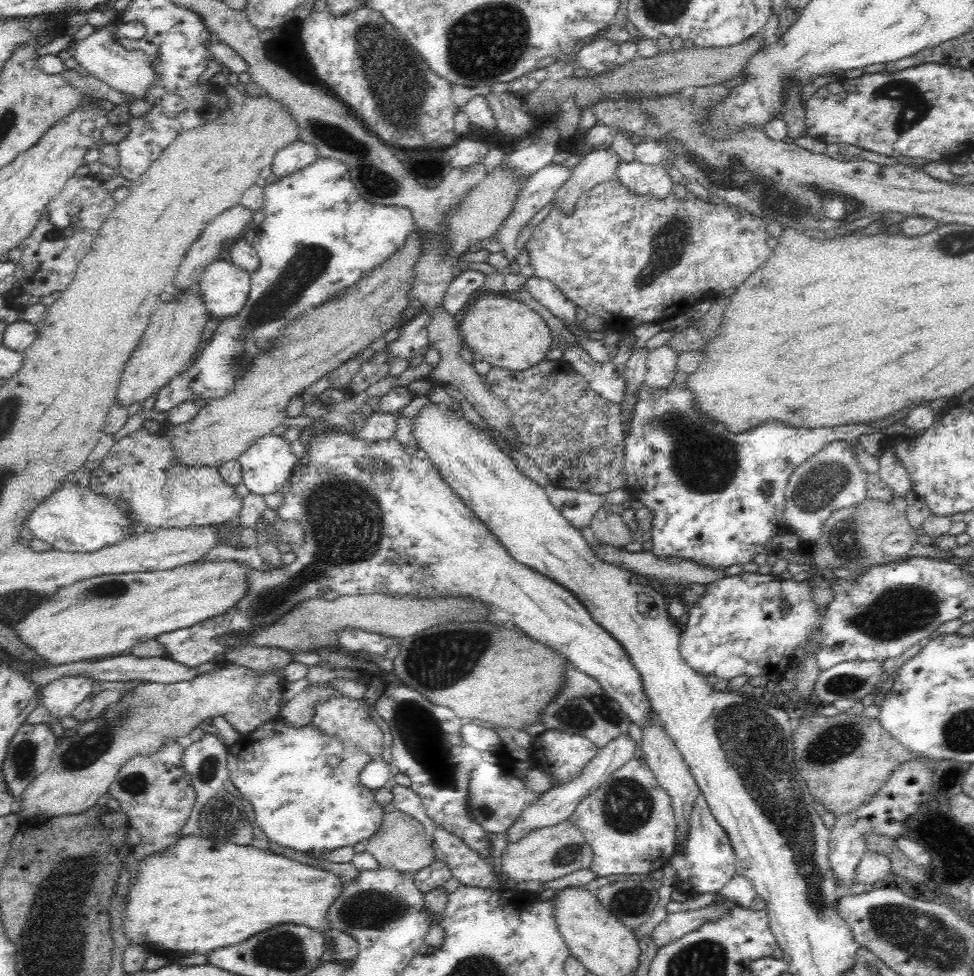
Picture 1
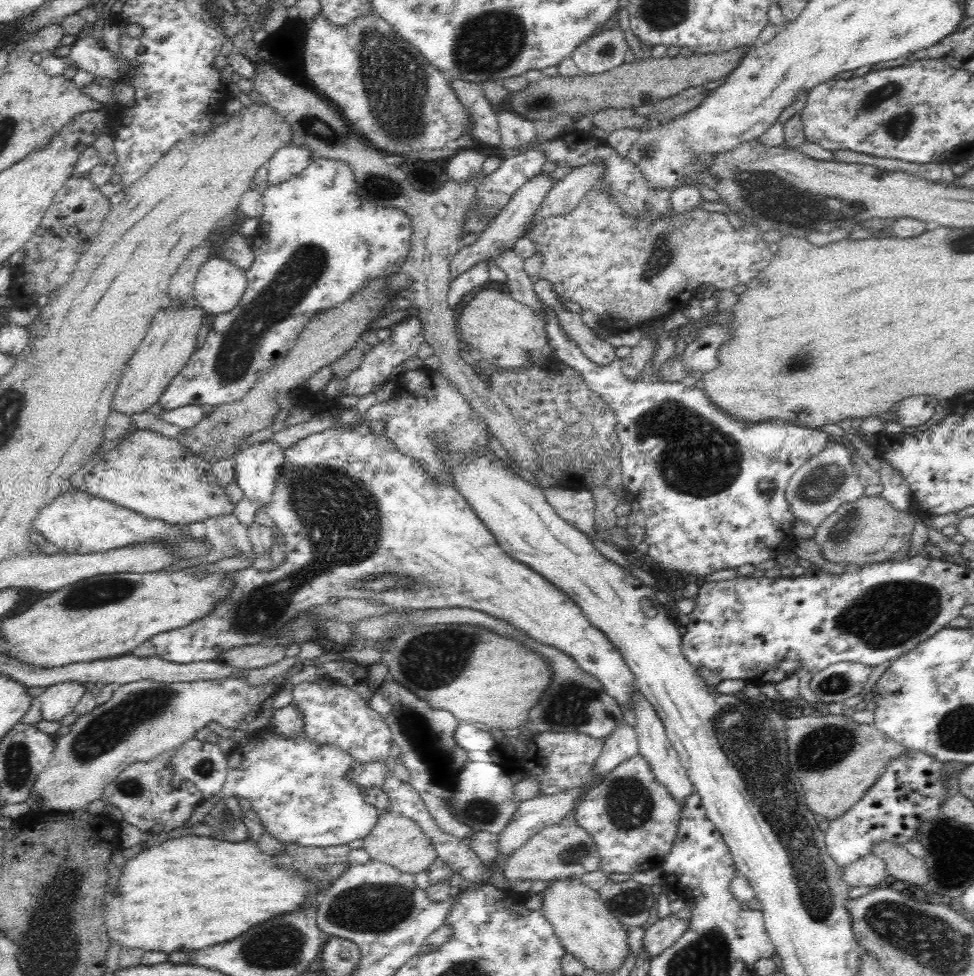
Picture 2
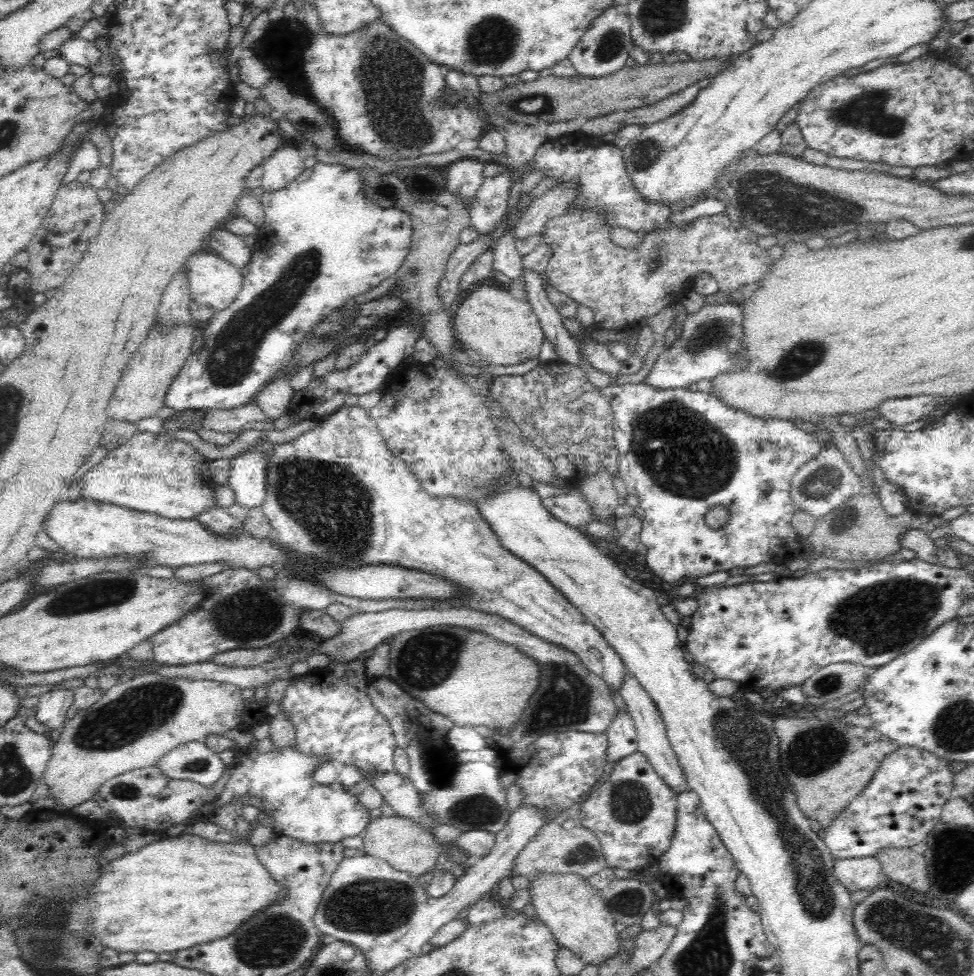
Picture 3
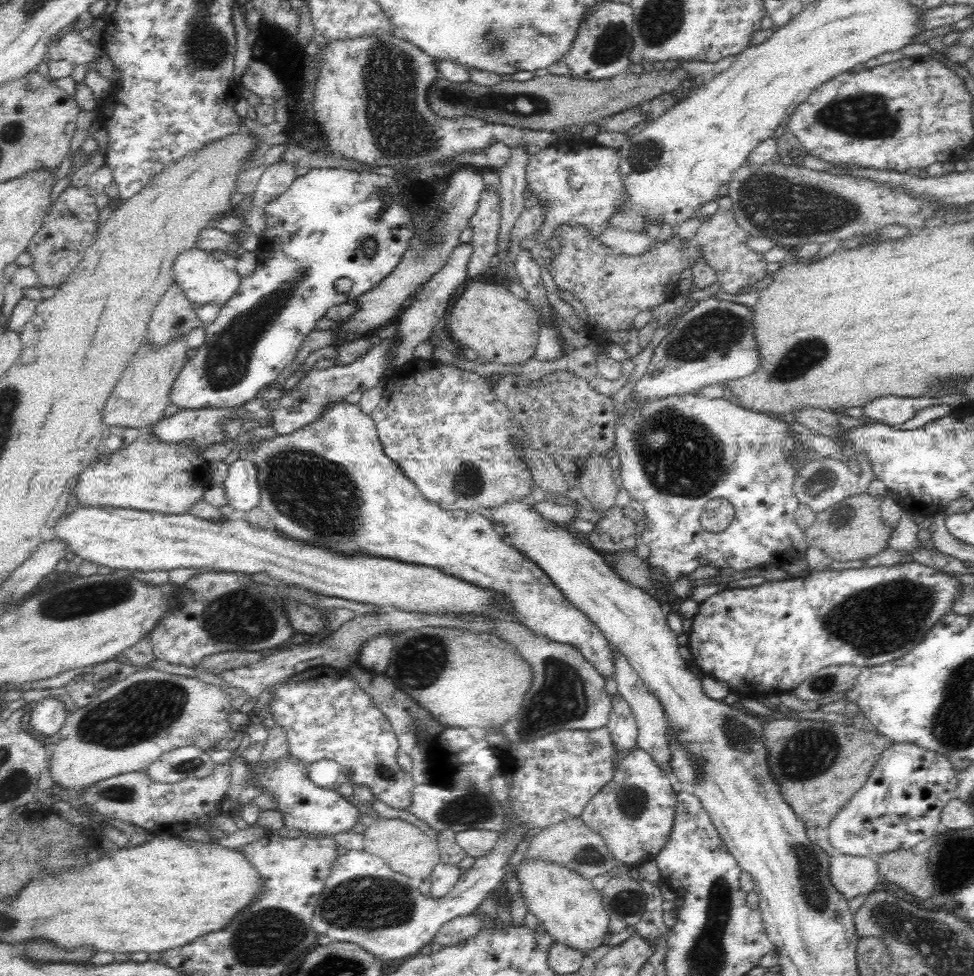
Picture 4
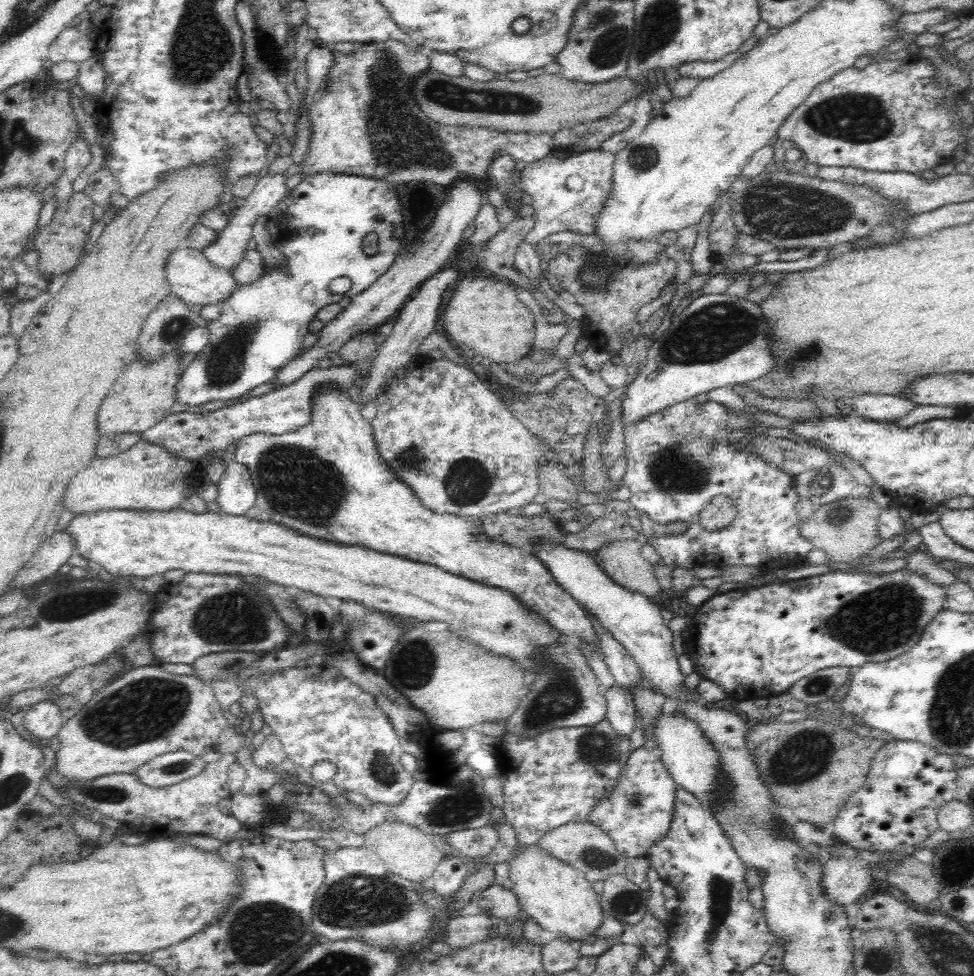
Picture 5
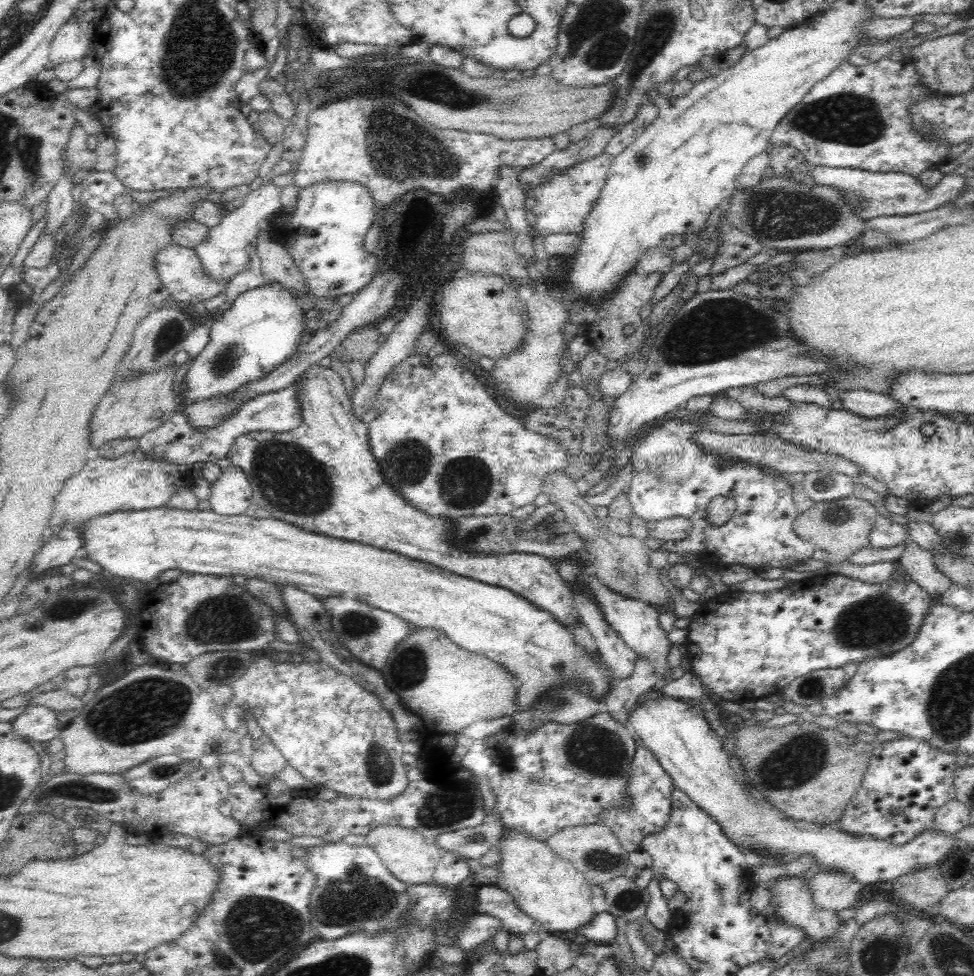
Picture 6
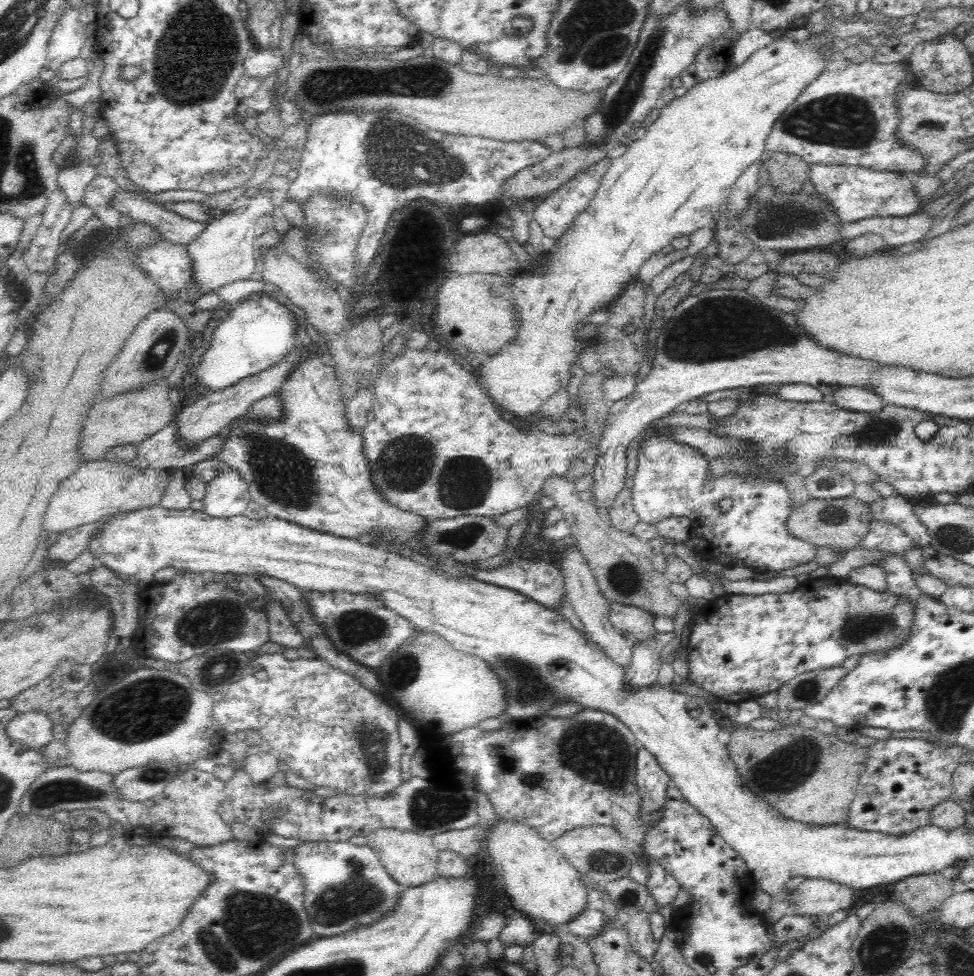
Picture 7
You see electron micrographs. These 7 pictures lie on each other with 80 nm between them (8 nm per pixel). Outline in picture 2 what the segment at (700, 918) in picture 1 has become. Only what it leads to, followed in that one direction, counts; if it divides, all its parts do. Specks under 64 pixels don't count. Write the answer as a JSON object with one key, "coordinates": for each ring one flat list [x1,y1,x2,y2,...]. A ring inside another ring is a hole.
{"coordinates":[[667,916,658,920,646,930,642,939,641,952,645,952,651,960,664,954,669,947,684,933,688,926,688,920]]}

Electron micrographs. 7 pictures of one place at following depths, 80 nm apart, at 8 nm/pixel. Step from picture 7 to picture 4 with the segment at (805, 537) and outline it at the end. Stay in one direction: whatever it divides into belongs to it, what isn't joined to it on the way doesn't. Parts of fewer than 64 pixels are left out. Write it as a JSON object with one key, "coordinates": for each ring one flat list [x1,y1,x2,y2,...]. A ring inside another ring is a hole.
{"coordinates":[[868,493,851,495,816,513,814,523,804,530,808,544,822,548,832,561,862,560,880,554,888,545,891,530,881,520,881,502]]}

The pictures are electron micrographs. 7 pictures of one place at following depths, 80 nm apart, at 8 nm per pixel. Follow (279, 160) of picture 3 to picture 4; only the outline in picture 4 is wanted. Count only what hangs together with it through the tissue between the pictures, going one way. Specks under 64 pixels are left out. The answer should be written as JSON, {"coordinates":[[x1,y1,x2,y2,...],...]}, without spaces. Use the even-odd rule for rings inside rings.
{"coordinates":[[276,161,270,167,266,167,253,192,253,198,249,204,256,209,264,209,268,203,276,200,284,194,294,182,293,165]]}

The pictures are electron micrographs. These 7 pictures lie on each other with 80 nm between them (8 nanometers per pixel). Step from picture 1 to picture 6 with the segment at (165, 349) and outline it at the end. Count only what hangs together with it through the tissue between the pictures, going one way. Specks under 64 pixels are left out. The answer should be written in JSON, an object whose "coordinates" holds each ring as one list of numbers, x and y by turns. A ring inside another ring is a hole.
{"coordinates":[[170,364,164,371,155,372,152,374,136,375,124,380,124,382,114,382,110,386,110,390,102,396,100,404,94,408,92,416,90,416,90,422,88,430,88,441,90,441,91,455,95,456,98,450,107,442,114,439,125,439,134,438,139,440,140,437,144,436,144,433,150,432,159,426,162,426,169,417,178,411,179,399,174,397,172,393,172,382,174,382,176,365]]}

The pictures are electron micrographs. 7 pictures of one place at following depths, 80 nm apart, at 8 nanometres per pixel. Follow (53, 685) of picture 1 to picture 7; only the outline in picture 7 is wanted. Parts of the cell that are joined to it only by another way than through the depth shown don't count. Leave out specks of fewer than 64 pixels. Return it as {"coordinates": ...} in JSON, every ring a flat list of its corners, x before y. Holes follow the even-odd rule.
{"coordinates":[[28,711,15,715,4,725,8,738,37,751,53,741,52,723,48,715,40,711]]}

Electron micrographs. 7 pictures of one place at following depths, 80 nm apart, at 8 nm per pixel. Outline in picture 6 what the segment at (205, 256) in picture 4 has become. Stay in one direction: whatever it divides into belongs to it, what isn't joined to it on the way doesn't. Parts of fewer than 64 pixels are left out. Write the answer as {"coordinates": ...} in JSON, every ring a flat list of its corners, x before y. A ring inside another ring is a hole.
{"coordinates":[[180,245,166,246,164,250,156,250,154,257,153,268,156,268,156,272,158,272,160,284,164,285,170,294,174,294,174,299,178,302,196,304,202,300,208,300,208,298,216,296,218,292,223,292,224,286,226,286,226,281,216,281,204,273,201,261,192,248]]}

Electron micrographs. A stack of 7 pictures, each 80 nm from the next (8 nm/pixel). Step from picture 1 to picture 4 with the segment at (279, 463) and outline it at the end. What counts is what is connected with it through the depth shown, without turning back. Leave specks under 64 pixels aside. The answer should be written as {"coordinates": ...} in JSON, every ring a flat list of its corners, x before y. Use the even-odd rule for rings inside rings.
{"coordinates":[[239,458,227,466,227,476,220,485,226,496,226,504,235,511,247,513,260,503,258,484,254,464]]}

